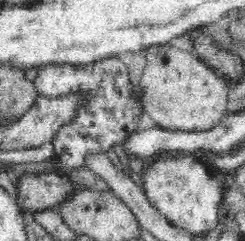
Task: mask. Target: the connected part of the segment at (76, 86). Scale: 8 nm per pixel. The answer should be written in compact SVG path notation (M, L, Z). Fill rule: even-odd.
M110 58L98 63L89 63L86 65L55 64L39 67L38 76L34 80L37 94L55 97L56 95L65 95L68 92L83 92L88 95L87 104L79 111L79 116L70 124L65 125L58 130L52 138L54 146L55 160L60 161L60 166L69 169L84 166L84 157L88 153L100 152L106 153L114 144L120 144L130 136L130 133L138 130L140 118L144 112L141 103L141 88L136 79L131 79L128 70L124 64L116 59Z

